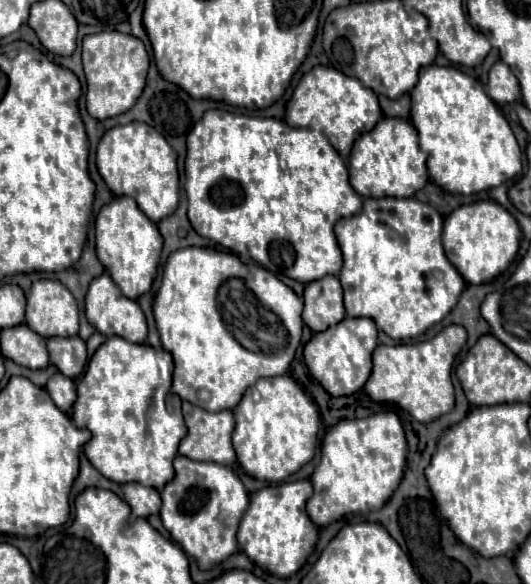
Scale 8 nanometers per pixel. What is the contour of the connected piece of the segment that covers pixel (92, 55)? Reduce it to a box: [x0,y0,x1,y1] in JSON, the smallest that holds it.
[82,32,150,120]

